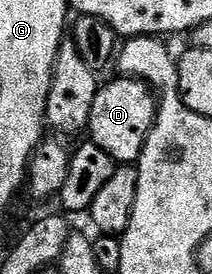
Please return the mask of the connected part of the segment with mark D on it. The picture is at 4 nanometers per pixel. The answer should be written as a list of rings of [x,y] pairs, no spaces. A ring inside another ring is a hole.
[[[120,76],[119,81],[111,81],[102,86],[93,99],[90,140],[101,151],[105,151],[117,163],[135,163],[143,156],[143,144],[155,126],[157,97],[150,85],[133,77]]]

